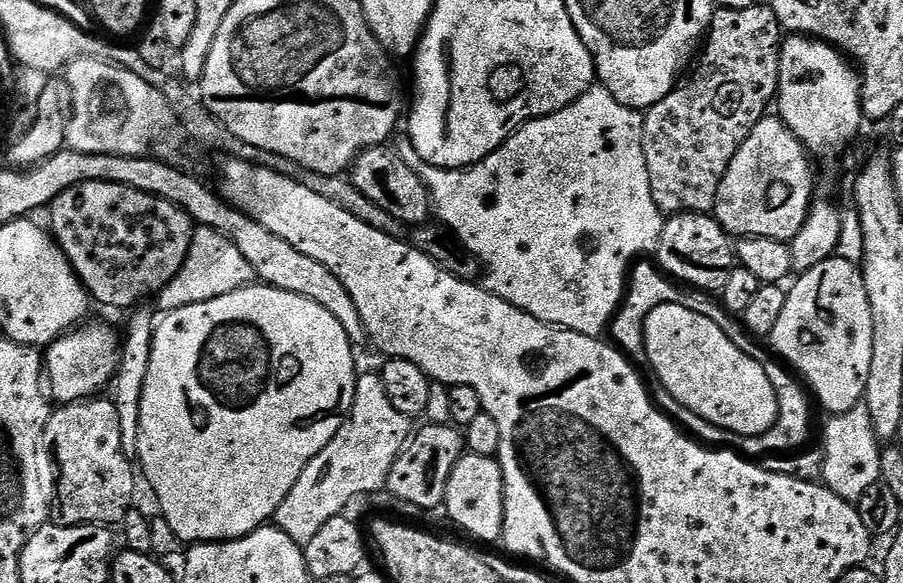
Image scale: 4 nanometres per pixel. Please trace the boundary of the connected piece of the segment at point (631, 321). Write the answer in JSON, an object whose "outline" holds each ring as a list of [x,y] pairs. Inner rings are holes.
{"outline":[[[637,263],[631,269],[630,279],[626,284],[624,299],[620,307],[616,309],[616,314],[613,316],[610,325],[610,333],[612,332],[613,336],[611,339],[618,345],[620,351],[632,361],[633,365],[644,366],[648,363],[646,342],[644,341],[644,327],[646,326],[646,318],[650,314],[650,310],[654,310],[658,306],[681,304],[695,312],[710,314],[712,321],[720,329],[728,333],[733,340],[744,342],[744,339],[749,339],[750,333],[747,326],[744,325],[743,319],[739,315],[727,312],[719,299],[713,298],[707,292],[689,290],[687,287],[673,282],[667,275],[662,274],[661,269],[655,263],[652,263],[653,265],[639,264]]]}

